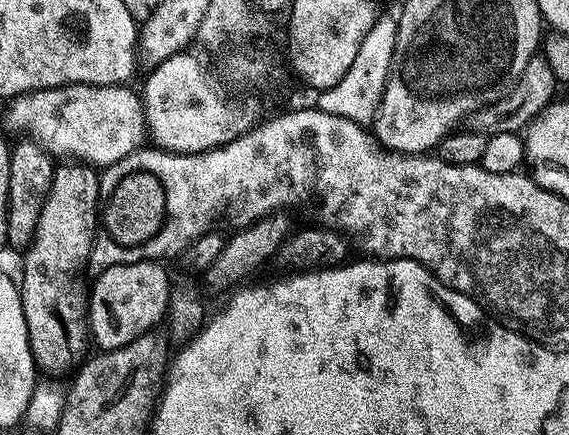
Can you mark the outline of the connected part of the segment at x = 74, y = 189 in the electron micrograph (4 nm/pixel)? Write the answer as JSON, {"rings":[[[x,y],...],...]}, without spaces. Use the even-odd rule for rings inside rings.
{"rings":[[[78,159],[67,162],[67,165],[55,164],[50,190],[44,199],[34,237],[24,250],[26,258],[22,261],[22,281],[20,277],[24,319],[28,323],[28,339],[30,349],[34,352],[34,360],[38,363],[48,361],[56,367],[70,364],[85,347],[86,341],[88,345],[88,301],[83,290],[82,293],[78,290],[78,281],[74,276],[82,264],[90,261],[94,239],[100,232],[99,170]]]}

